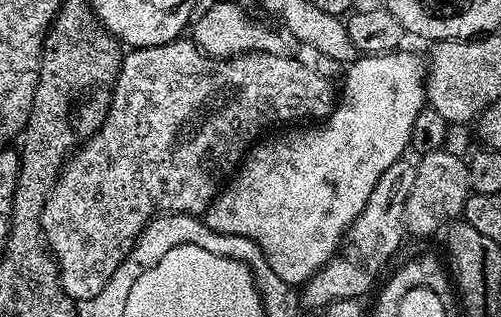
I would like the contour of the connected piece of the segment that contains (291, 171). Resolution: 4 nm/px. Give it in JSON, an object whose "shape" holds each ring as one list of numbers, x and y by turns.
{"shape":[[407,48,394,50,390,54,369,54,357,57,347,67,342,78,342,84,344,84,344,90,342,86,342,93,339,95,336,109,328,115,323,124,309,125,312,126,309,130,292,128,289,129,292,130,289,134,280,134,277,138,265,137,263,140,257,141,249,149,235,173,231,175,230,181,221,189,211,206,202,215,204,223,214,232,246,236,250,240,254,240,254,244,258,244,258,248,262,248,270,268,281,277,281,280,287,282,293,288,307,282,328,262,332,253,339,246,340,239,343,238,344,233,348,230,348,225,355,220,358,212,362,212,362,208,366,208,366,200,370,200,370,192,374,192,374,184,378,184,378,176,382,176,382,172,386,172,386,168,390,168,390,164,399,162,405,157,404,149,409,149,412,141,412,130,415,128,415,120,426,107,426,62,423,57,420,59,418,55,411,54]]}

